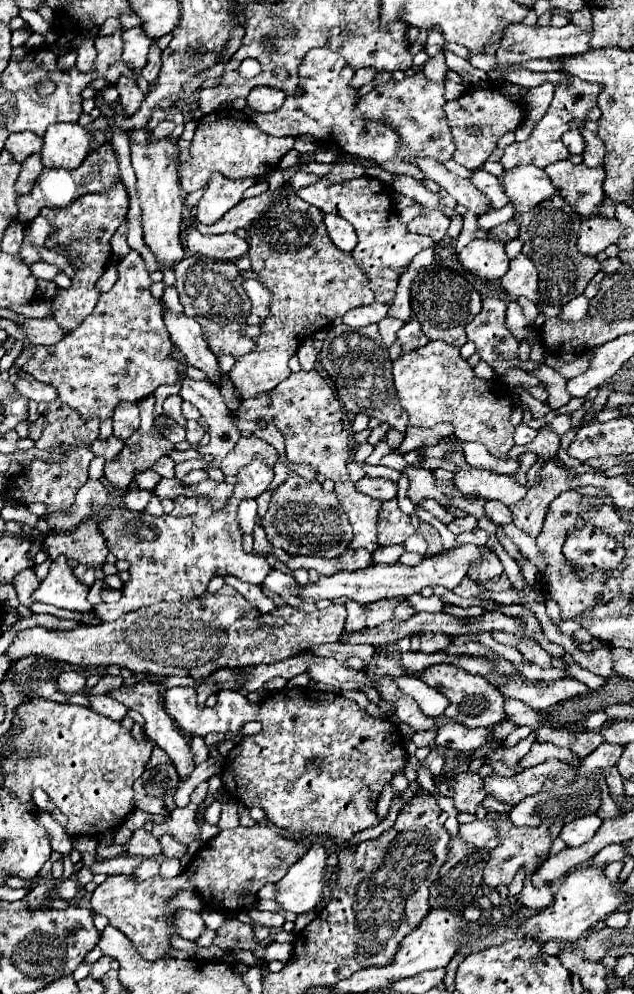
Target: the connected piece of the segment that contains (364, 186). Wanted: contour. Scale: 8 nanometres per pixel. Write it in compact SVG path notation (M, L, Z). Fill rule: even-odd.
M358 176L352 180L344 180L340 184L332 184L330 180L322 178L320 182L316 182L312 186L298 188L296 196L300 196L308 204L320 208L322 212L332 212L332 214L342 216L356 228L358 244L352 250L352 256L362 266L362 270L366 270L366 274L370 278L370 288L374 290L374 302L370 306L350 310L348 314L344 314L342 320L350 328L364 328L368 324L380 322L388 314L388 308L392 306L400 270L404 266L408 266L420 250L432 248L434 240L430 236L410 234L404 228L404 224L394 208L396 204L394 204L392 188L380 186L380 184L376 186L372 182L372 178L368 178L368 176Z

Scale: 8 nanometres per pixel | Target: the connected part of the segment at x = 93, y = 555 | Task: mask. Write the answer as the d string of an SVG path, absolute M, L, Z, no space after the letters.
M94 518L82 522L80 528L72 532L48 534L46 540L42 540L42 550L52 560L54 550L60 550L60 554L66 554L68 558L74 558L80 564L88 564L94 568L102 566L110 552L106 546L106 538L100 532L100 522Z

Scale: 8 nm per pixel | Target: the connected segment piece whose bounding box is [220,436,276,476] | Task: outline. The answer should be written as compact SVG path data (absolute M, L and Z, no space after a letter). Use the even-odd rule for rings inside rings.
M248 436L248 438L240 438L234 446L234 450L230 450L230 454L222 460L220 468L222 472L228 476L228 464L234 464L234 474L242 468L242 464L248 464L254 456L264 458L270 464L270 452L276 452L268 442Z

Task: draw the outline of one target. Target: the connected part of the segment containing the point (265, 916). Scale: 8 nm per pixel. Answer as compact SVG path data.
M250 908L248 914L250 914L250 918L254 922L260 922L260 924L270 926L270 928L280 928L282 922L284 922L284 914L282 912L260 912L256 908Z

